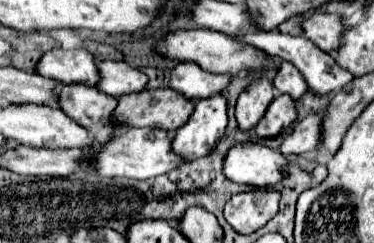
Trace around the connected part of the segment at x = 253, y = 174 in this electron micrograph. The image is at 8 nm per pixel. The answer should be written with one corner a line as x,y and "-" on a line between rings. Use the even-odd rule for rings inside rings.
239,143
229,149
223,173
235,183
267,189
283,181
285,167
287,159
281,151
273,151
257,143

